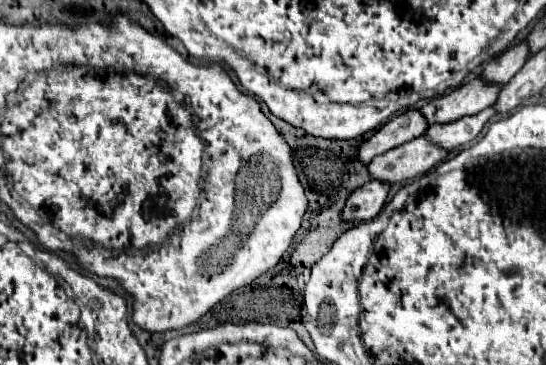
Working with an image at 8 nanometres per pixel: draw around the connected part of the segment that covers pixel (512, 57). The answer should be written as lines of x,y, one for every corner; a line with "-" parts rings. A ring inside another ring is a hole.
520,41
518,45
512,45
508,47
504,53
498,55
498,59
490,59
486,65
484,65
484,71
482,71
482,77
486,81
492,81
492,83
508,83
520,69
522,65
528,61
530,57
530,47
524,41

